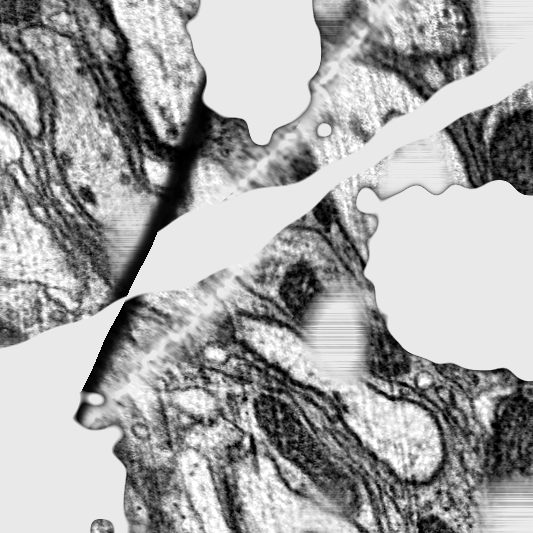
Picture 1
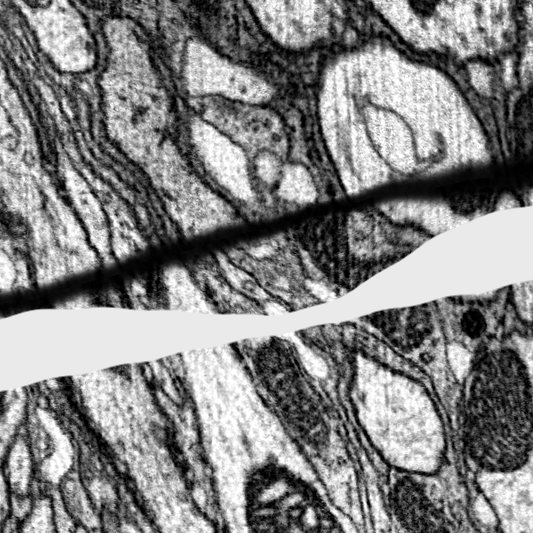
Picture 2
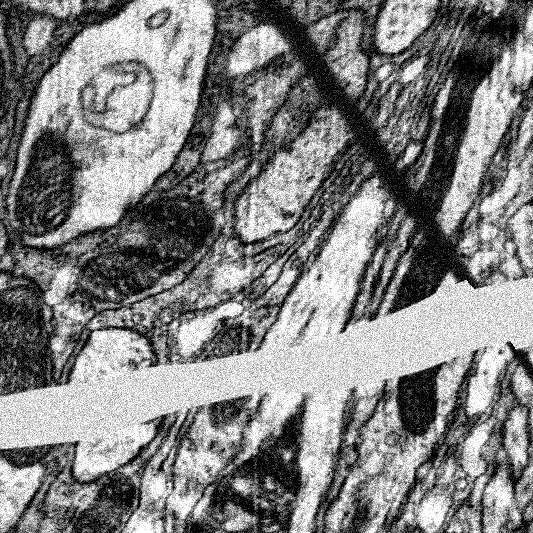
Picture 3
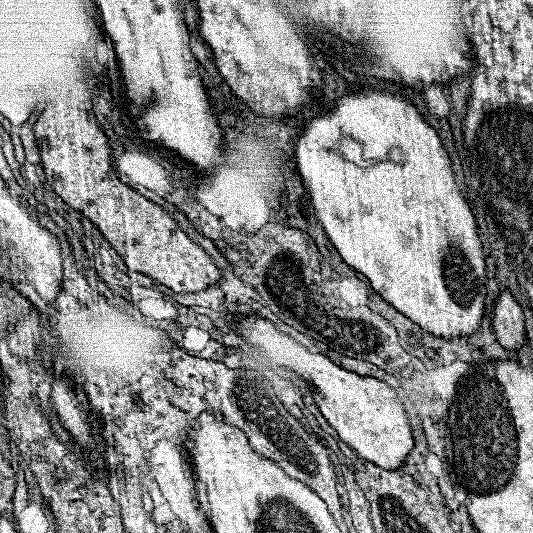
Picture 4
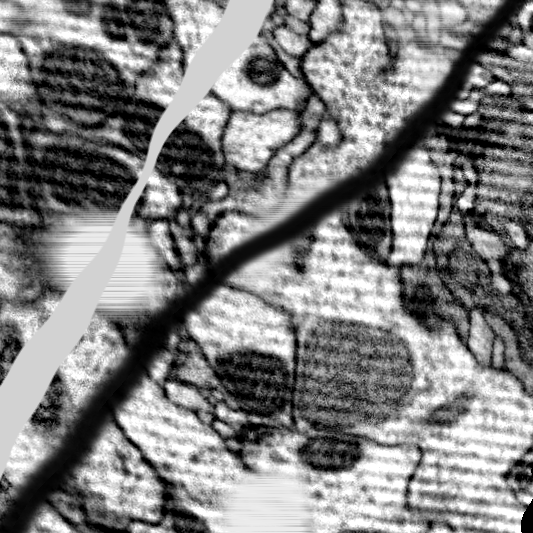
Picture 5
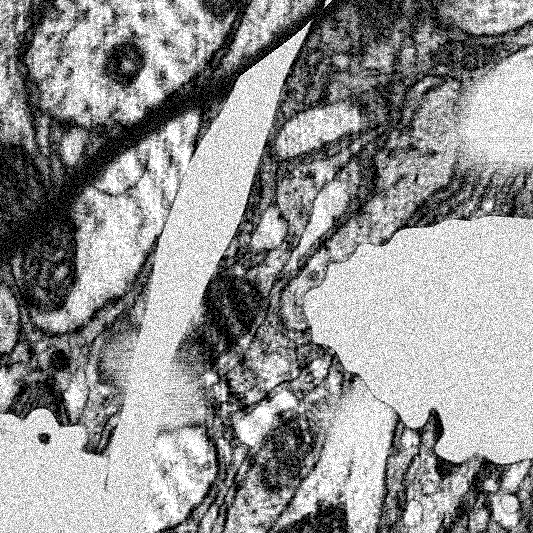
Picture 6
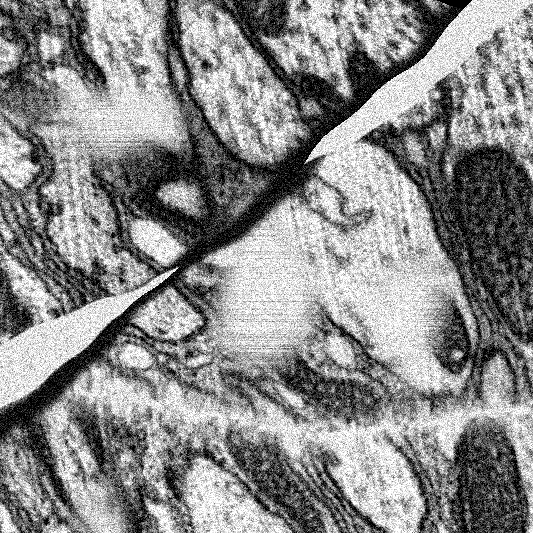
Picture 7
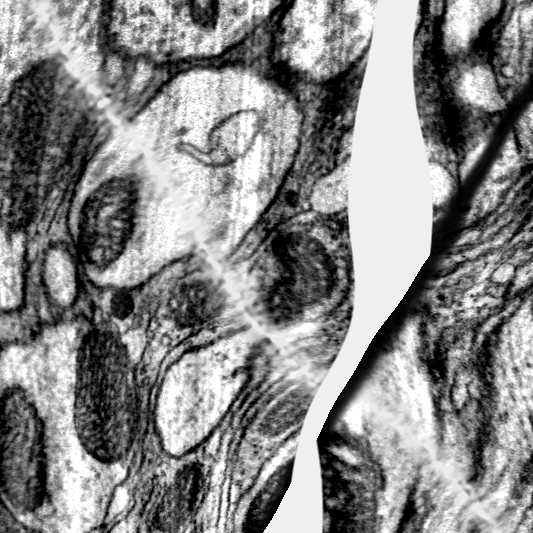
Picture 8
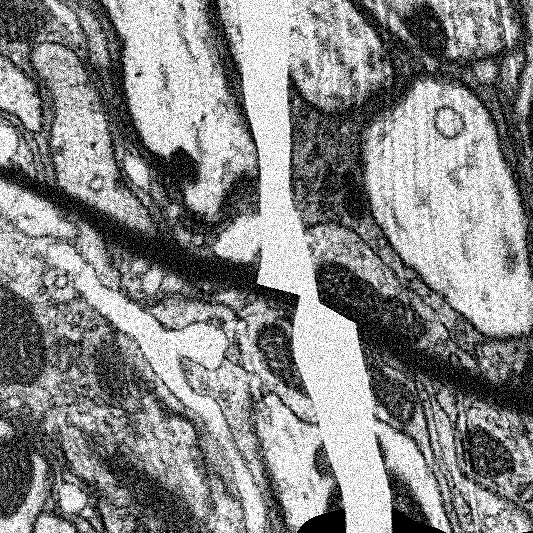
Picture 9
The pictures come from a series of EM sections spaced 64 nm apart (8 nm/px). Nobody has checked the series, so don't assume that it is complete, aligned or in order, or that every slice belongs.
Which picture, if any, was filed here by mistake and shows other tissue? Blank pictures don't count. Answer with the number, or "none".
5

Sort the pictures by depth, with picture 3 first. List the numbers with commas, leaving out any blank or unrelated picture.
3, 6, 2, 8, 7, 4, 1, 9

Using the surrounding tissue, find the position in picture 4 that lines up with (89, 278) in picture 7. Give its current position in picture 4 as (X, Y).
(89, 210)

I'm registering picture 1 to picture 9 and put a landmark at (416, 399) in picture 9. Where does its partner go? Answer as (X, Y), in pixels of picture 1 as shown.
(363, 496)

